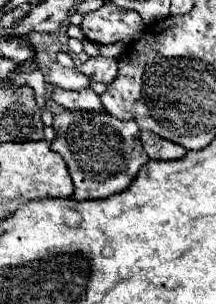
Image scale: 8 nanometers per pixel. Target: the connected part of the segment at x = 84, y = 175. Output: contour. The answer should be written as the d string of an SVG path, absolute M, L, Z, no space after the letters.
M65 110L53 118L53 130L57 136L51 142L51 150L67 162L75 184L73 200L95 200L119 194L133 182L139 168L149 162L139 140L141 130L133 120L119 120L107 112Z

